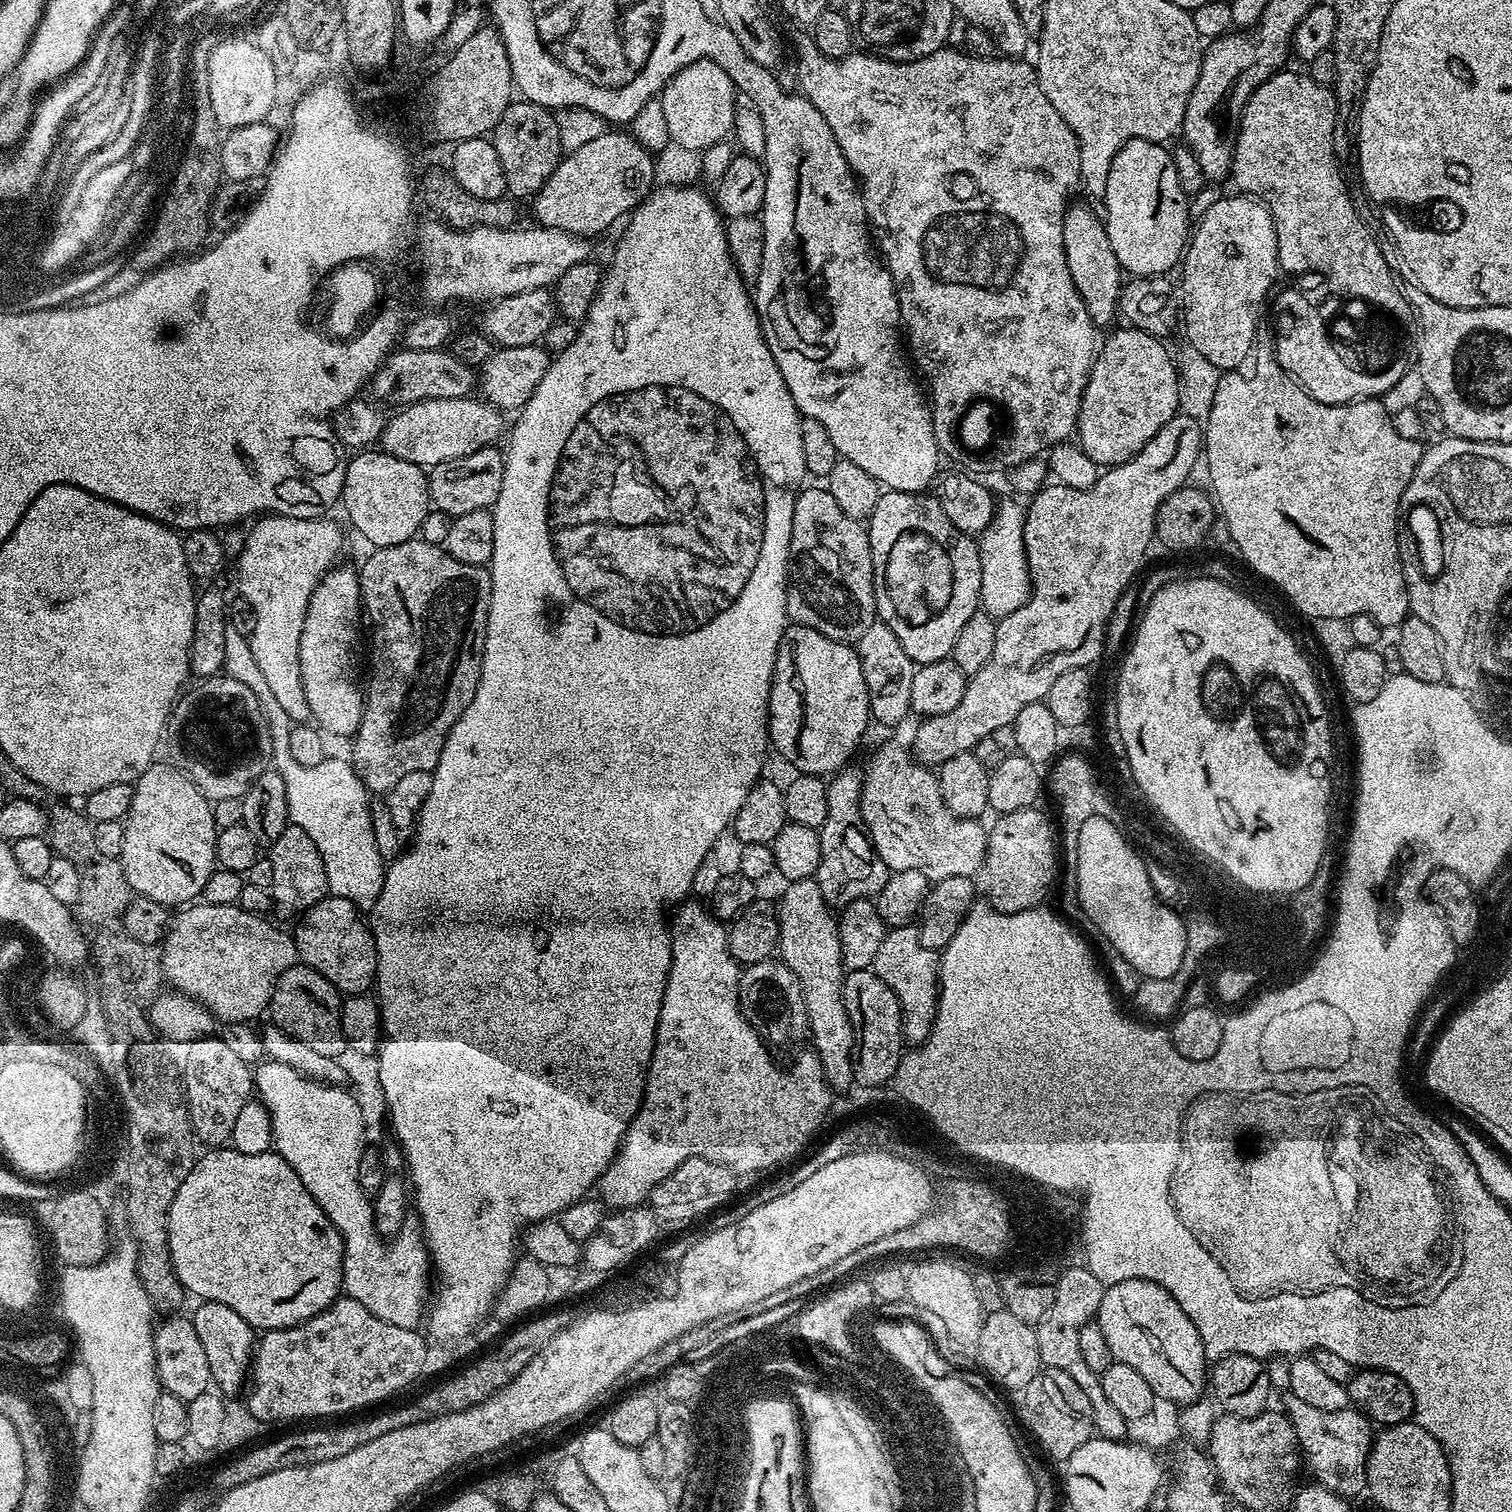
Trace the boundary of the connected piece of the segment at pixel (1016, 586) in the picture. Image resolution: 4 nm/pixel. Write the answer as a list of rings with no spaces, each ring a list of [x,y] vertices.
[[[1002,499],[995,505],[995,516],[989,526],[978,536],[982,562],[982,590],[980,603],[983,611],[993,618],[1018,610],[1028,600],[1032,579],[1028,576],[1028,559],[1024,549],[1024,518],[1026,512],[1012,500]]]

